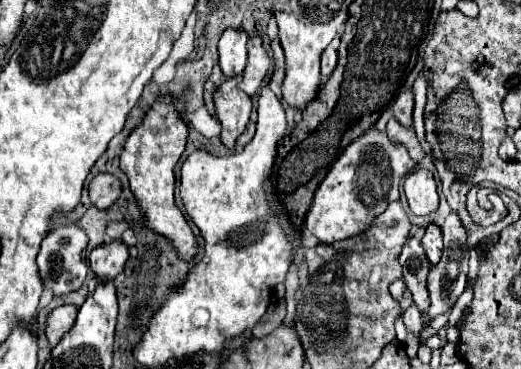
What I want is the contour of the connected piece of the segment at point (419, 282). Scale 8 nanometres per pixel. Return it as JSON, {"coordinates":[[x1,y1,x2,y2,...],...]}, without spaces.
{"coordinates":[[413,236,405,242,399,262,403,266,403,280,407,284,407,290,411,292,413,302,421,310,423,318,427,318,429,294,427,294,425,284,427,284,427,274,431,270,431,264,427,262,427,256,425,256,425,250,423,250,419,238]]}

